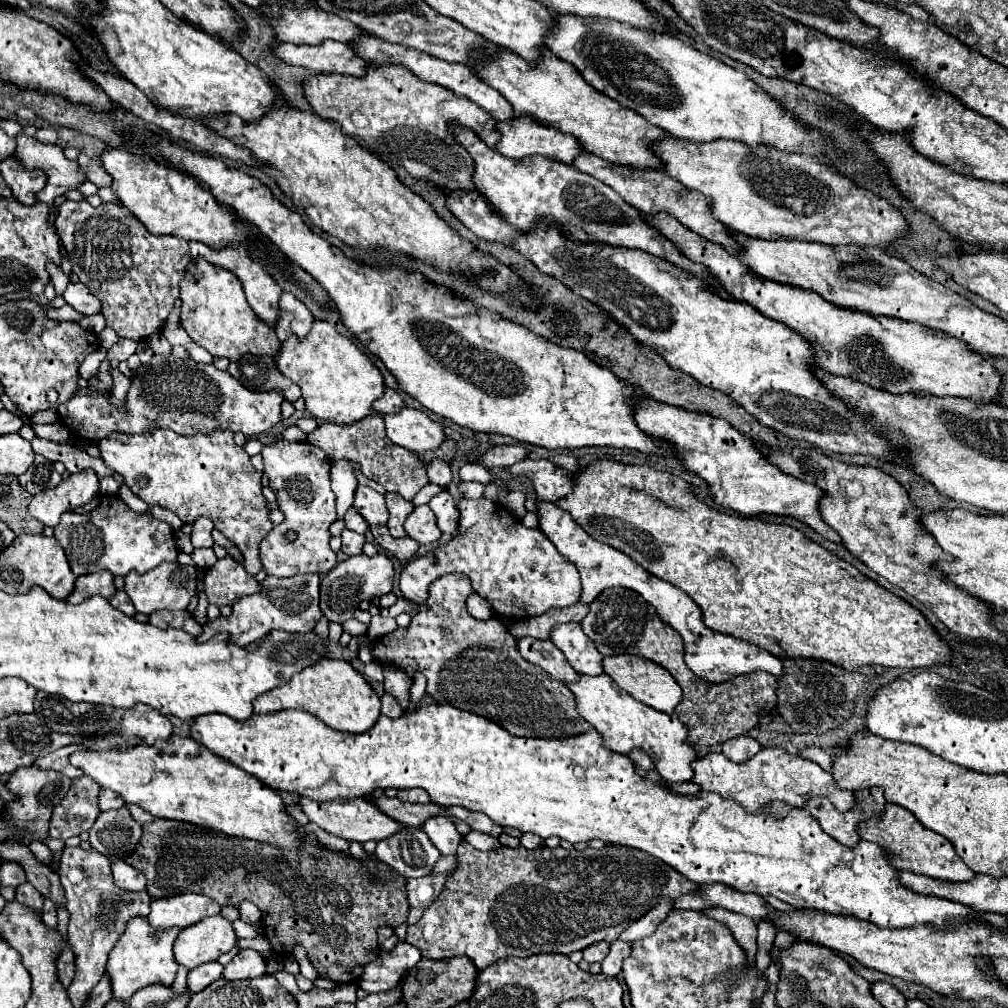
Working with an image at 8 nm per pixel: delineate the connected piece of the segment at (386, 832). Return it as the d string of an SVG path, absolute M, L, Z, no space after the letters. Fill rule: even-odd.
M297 798L297 806L307 814L307 818L311 822L315 822L317 826L321 826L325 832L335 834L339 838L345 840L357 840L357 842L367 842L367 840L385 840L387 836L397 834L399 830L403 830L405 826L395 822L393 818L389 818L387 814L383 814L377 806L373 806L369 800L333 800L333 802L317 802L311 798Z

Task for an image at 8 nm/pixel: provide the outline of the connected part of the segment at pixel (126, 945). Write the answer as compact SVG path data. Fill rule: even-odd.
M133 916L121 936L121 940L115 944L111 950L111 956L107 960L107 974L111 978L113 986L113 998L127 1000L131 998L139 988L145 988L147 984L153 982L163 982L171 984L177 974L177 960L173 954L173 944L179 936L181 928L167 928L165 932L155 932L151 928L149 920L143 916Z

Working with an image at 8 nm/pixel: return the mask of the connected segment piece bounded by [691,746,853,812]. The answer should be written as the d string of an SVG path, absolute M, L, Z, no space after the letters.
M779 746L761 748L751 760L743 764L733 764L719 752L709 752L693 762L693 778L691 782L697 784L705 792L717 792L721 798L729 798L739 802L747 812L757 812L763 804L771 800L783 800L791 806L803 806L809 796L821 794L829 796L837 810L847 810L853 804L853 792L841 790L835 786L829 772L825 772L817 762L811 762L799 754L789 754Z

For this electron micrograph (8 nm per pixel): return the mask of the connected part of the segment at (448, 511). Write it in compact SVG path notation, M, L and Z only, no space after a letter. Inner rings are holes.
M441 490L439 494L435 494L429 502L429 508L435 512L437 516L437 524L441 528L441 532L445 534L455 534L457 532L457 520L459 520L459 510L455 508L455 502L451 498L451 494L447 490Z

